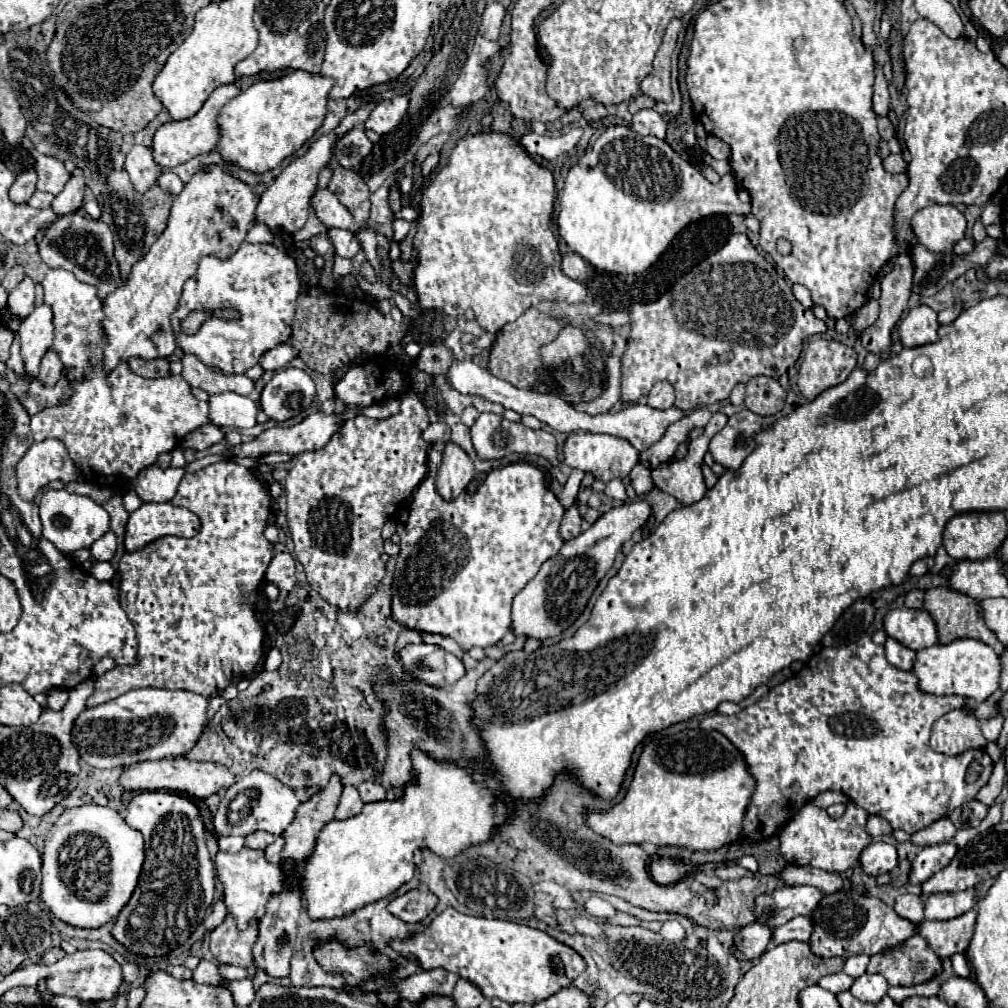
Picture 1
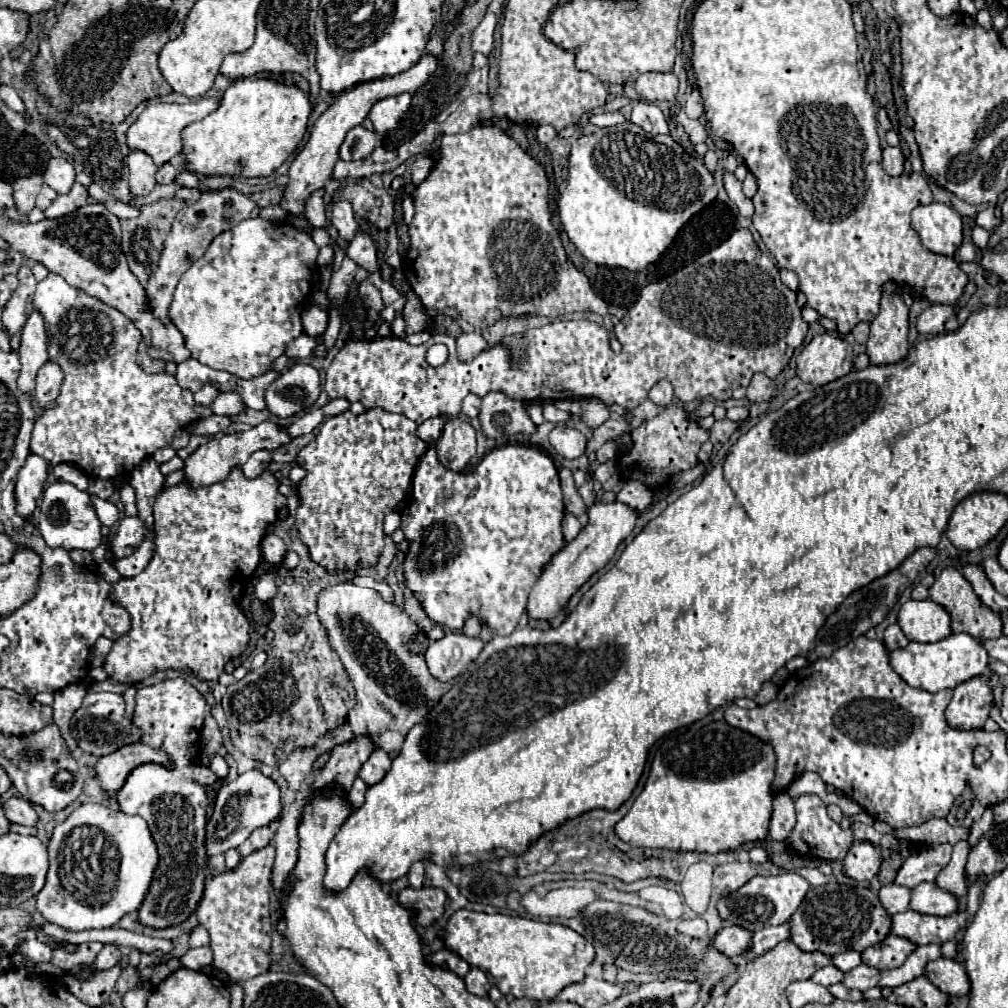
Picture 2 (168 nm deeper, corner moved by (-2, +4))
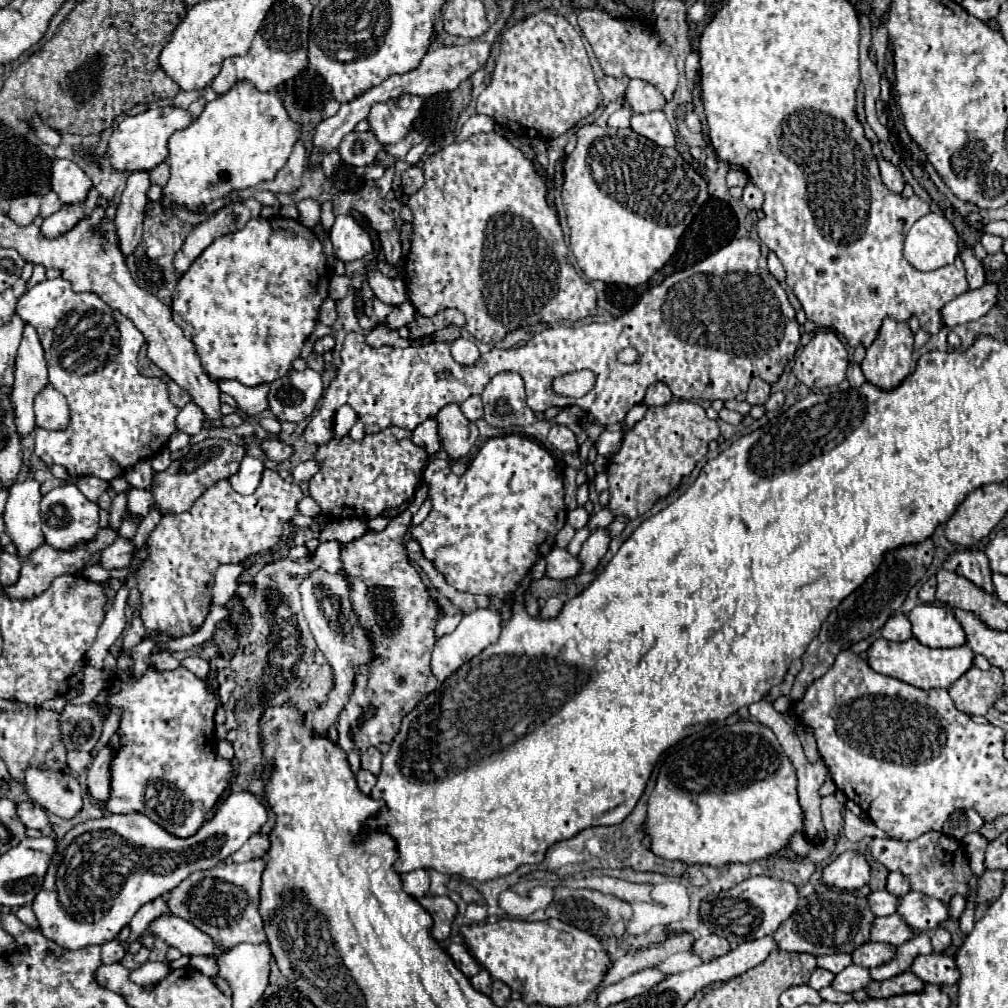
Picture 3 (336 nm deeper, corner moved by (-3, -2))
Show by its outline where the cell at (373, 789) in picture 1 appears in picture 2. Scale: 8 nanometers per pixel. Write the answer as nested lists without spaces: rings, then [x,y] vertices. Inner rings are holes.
[[[376,748],[376,750],[370,754],[370,758],[366,760],[366,764],[362,766],[360,778],[362,778],[368,786],[380,782],[380,780],[386,776],[386,772],[390,770],[390,762],[392,762],[390,756],[388,756],[382,748]]]

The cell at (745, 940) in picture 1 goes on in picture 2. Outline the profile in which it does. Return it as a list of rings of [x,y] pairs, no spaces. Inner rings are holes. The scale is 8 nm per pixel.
[[[722,926],[716,932],[712,946],[724,956],[734,958],[734,956],[740,956],[744,950],[748,950],[750,942],[752,942],[752,934],[748,930],[740,926]]]

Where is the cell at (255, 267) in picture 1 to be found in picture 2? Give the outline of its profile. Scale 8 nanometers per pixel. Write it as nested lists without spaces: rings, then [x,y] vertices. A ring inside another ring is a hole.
[[[246,218],[232,230],[218,234],[202,258],[198,258],[180,278],[170,304],[170,318],[184,334],[192,356],[238,378],[256,378],[272,370],[272,362],[286,352],[286,344],[302,334],[300,312],[310,292],[310,268],[318,254],[310,234],[264,218]]]

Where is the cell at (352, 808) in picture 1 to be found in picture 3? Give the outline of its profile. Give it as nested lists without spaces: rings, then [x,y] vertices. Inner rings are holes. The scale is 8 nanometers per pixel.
[[[359,770],[359,774],[357,774],[357,786],[359,786],[359,790],[365,794],[365,796],[369,796],[369,792],[371,792],[371,788],[375,786],[375,776],[371,776],[371,772],[367,772],[367,770]]]

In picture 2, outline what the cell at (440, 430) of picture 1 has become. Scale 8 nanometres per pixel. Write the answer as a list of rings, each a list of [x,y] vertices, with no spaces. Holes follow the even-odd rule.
[[[428,418],[426,422],[422,422],[420,426],[418,426],[418,430],[416,430],[416,434],[428,444],[428,446],[432,446],[432,444],[436,444],[438,442],[438,438],[442,436],[442,428],[444,428],[444,418]]]

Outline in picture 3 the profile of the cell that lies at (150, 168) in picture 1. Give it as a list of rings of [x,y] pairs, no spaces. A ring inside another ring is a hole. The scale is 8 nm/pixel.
[[[137,170],[129,174],[127,186],[121,196],[121,204],[117,206],[115,226],[119,236],[121,252],[127,256],[131,254],[139,240],[141,240],[141,226],[143,226],[143,210],[147,204],[147,190],[149,190],[149,174],[145,170]]]

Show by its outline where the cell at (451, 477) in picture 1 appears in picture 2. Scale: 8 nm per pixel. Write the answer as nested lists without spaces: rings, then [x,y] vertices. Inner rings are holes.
[[[450,418],[436,442],[438,460],[454,472],[460,472],[476,454],[476,430],[462,418]]]

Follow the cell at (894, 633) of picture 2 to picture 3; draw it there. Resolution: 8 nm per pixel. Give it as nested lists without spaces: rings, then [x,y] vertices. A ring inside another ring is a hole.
[[[905,614],[901,616],[891,616],[891,620],[887,620],[887,624],[881,628],[881,636],[889,642],[905,642],[909,640],[911,634],[911,624],[907,620]]]

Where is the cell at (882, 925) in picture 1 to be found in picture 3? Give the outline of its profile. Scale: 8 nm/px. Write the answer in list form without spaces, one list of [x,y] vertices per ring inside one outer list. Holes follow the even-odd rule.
[[[819,888],[815,894],[799,900],[797,910],[785,920],[773,934],[777,946],[785,952],[807,952],[813,956],[825,954],[853,954],[859,946],[871,940],[875,914],[869,908],[869,900],[855,892]]]

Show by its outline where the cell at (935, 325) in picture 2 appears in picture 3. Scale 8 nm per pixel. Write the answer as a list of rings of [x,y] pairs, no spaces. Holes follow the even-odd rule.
[[[985,284],[979,290],[969,290],[963,296],[957,296],[949,304],[941,308],[941,322],[947,328],[953,328],[957,324],[967,324],[971,320],[979,320],[985,316],[991,306],[997,302],[997,286]]]

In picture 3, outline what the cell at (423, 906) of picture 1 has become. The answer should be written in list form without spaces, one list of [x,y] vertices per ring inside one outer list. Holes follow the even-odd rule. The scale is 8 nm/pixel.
[[[423,896],[419,904],[431,914],[433,918],[433,928],[431,936],[435,940],[447,940],[451,932],[451,922],[457,914],[457,906],[449,896]]]

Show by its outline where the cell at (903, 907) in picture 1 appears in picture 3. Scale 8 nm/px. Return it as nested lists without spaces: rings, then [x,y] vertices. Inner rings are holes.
[[[875,890],[869,894],[869,904],[871,904],[871,910],[875,912],[875,916],[891,916],[897,912],[899,898],[887,890]]]

